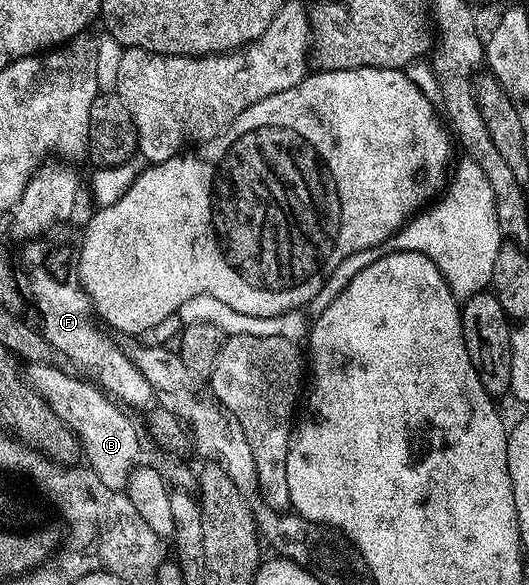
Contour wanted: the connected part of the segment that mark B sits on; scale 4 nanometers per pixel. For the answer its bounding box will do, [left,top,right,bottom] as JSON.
[41,366,138,491]

